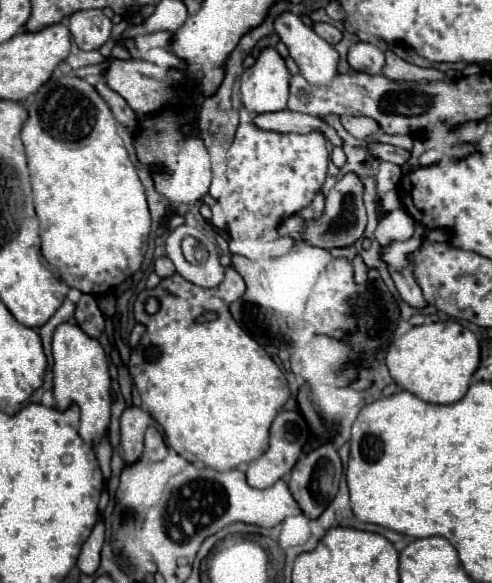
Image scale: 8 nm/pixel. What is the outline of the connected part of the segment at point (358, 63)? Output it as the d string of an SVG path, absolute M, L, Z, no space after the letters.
M355 43L349 49L347 61L355 71L377 75L385 65L385 53L371 43Z

